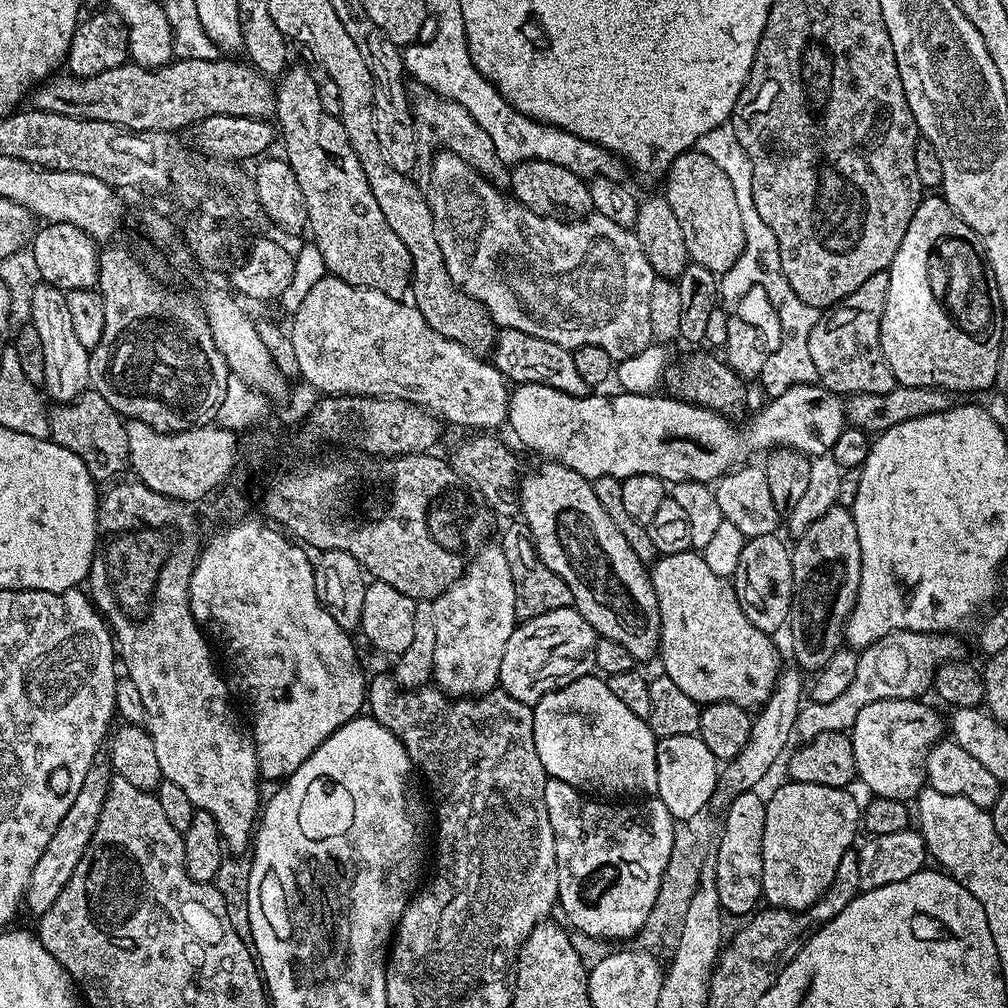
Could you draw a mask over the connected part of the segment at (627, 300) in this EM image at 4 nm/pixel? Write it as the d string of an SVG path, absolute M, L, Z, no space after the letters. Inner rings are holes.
M440 150L435 155L436 161L433 162L432 169L428 172L426 195L430 214L434 214L434 235L438 238L438 246L442 250L446 270L453 282L467 296L472 296L478 303L483 304L486 311L492 315L492 320L501 329L522 330L522 334L534 334L534 338L546 338L546 342L558 342L558 346L569 350L587 344L602 346L602 350L606 350L606 354L610 354L610 358L614 362L642 354L650 347L653 343L650 334L650 290L658 277L656 271L650 266L650 262L646 262L646 254L632 228L618 226L618 222L610 222L610 218L599 214L592 214L587 218L580 218L572 222L576 224L563 224L560 218L540 216L511 199L506 200L495 185L492 185L484 176L478 175L469 164L462 162L462 158L458 158L453 152Z

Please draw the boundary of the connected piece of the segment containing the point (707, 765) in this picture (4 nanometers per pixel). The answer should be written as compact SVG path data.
M698 734L661 737L657 741L655 761L658 762L656 796L675 821L686 821L711 803L719 783L720 770L716 756L711 754Z

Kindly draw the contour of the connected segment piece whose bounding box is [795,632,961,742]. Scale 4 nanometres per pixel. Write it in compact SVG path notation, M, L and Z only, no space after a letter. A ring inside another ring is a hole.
M892 632L866 646L858 655L858 670L854 682L834 702L805 703L797 714L795 735L807 742L818 734L842 732L851 729L858 718L858 710L879 700L915 700L933 687L936 671L941 664L955 661L961 654L960 640L956 634L935 632Z

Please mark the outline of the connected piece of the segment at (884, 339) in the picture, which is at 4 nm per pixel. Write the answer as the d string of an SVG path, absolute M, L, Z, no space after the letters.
M928 194L921 199L919 206L914 210L914 218L910 218L910 226L906 226L906 238L902 238L902 246L898 246L898 254L894 254L892 265L886 271L888 293L880 323L880 345L897 385L901 388L943 388L952 394L955 392L980 392L983 388L991 389L996 383L998 374L998 350L1002 338L1006 334L1006 328L1004 328L1006 310L998 298L998 286L990 279L988 265L982 255L980 239L974 234L974 230L970 230L970 226L966 226L966 222L962 222L960 215L948 205L948 201L944 199L943 195Z

